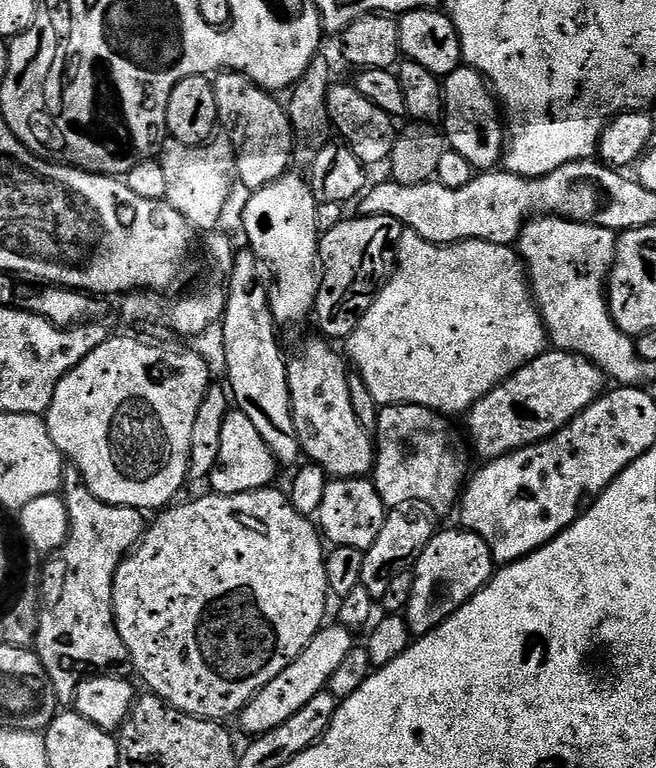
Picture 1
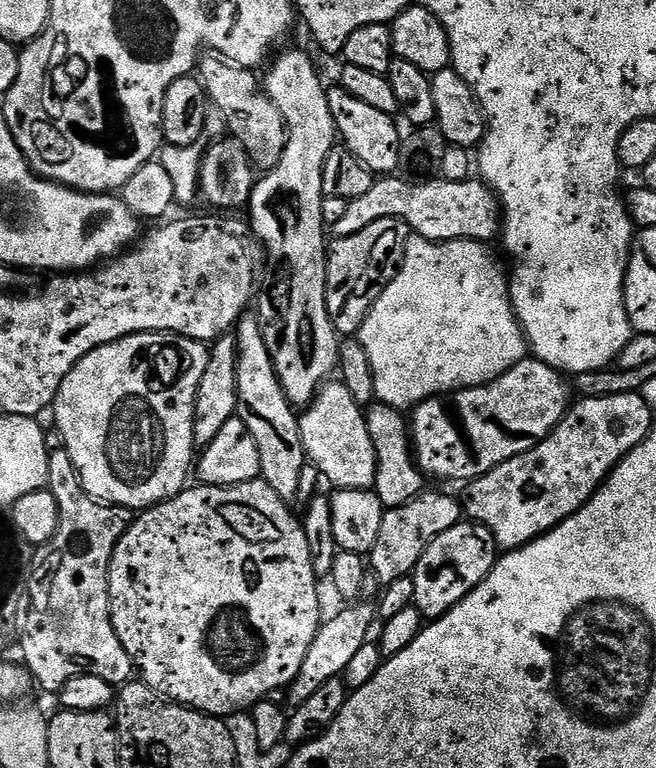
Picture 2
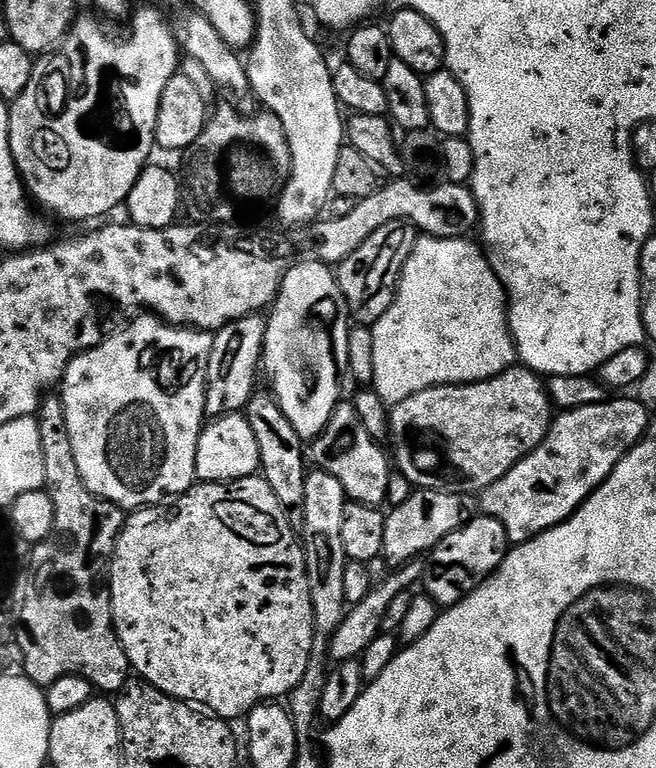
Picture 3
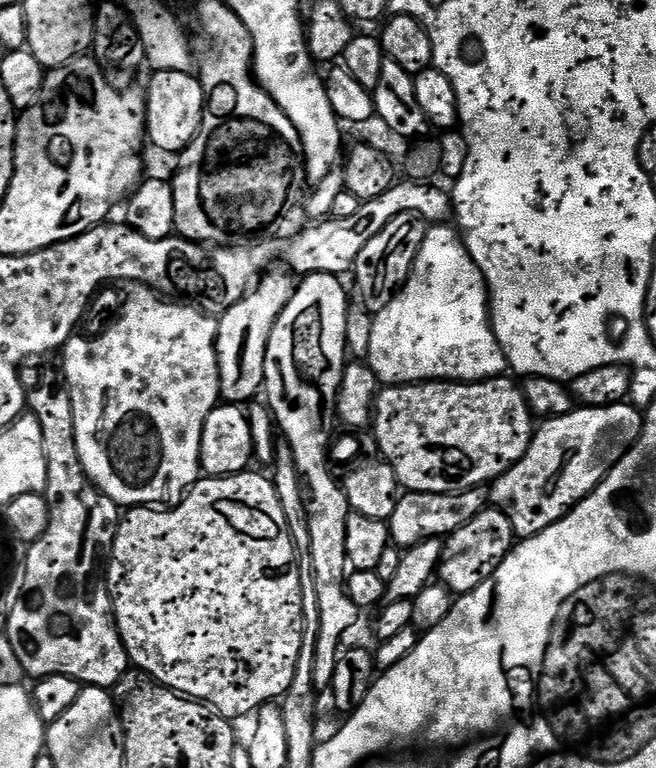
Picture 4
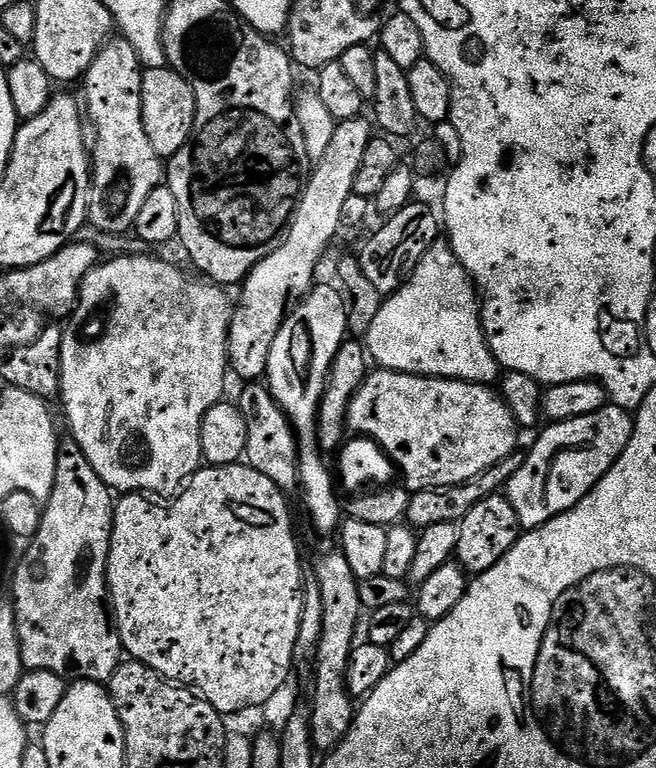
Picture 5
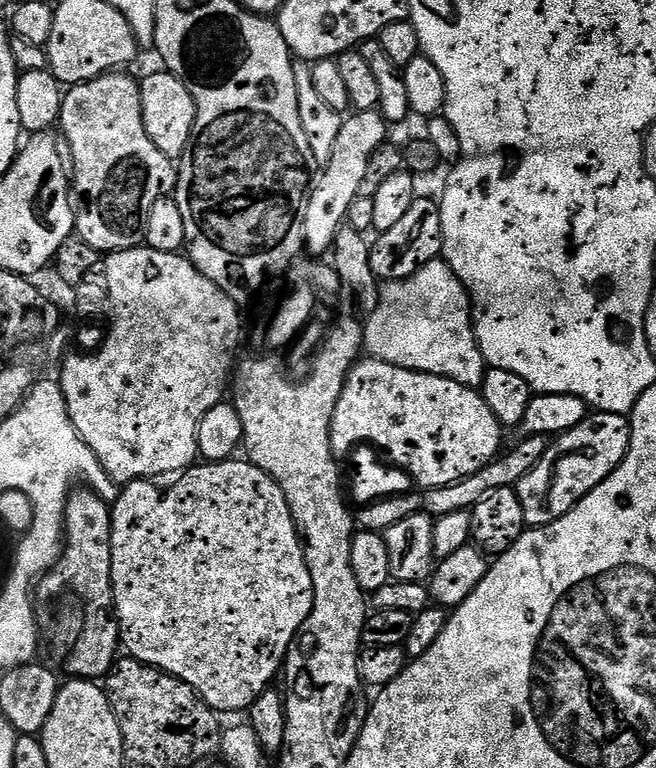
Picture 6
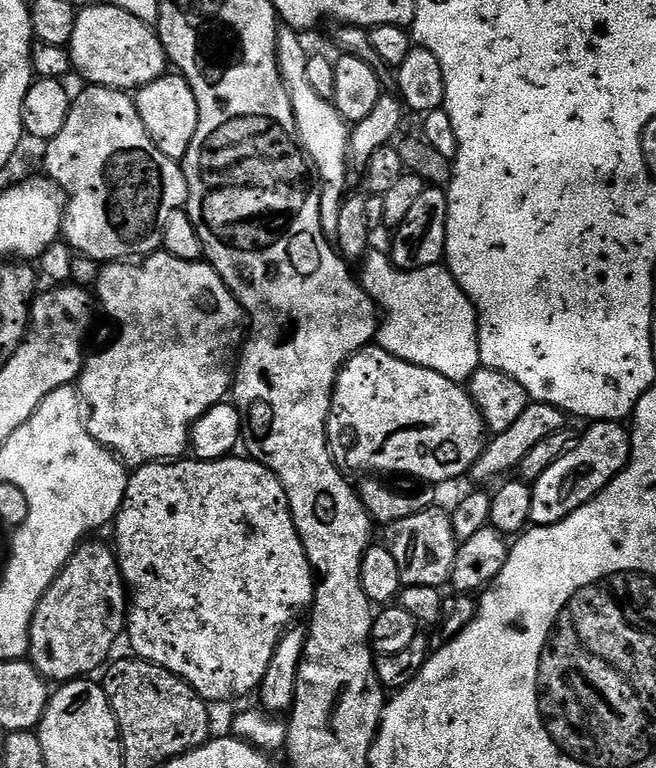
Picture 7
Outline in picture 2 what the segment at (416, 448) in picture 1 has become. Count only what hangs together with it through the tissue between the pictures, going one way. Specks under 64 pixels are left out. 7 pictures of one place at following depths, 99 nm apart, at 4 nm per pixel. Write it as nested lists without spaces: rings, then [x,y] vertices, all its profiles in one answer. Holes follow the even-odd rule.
[[[373,403],[366,412],[370,442],[374,442],[376,451],[376,487],[378,498],[383,502],[385,509],[397,508],[406,501],[413,500],[425,491],[425,473],[416,462],[413,451],[413,438],[410,435],[410,424],[405,413],[388,404]]]

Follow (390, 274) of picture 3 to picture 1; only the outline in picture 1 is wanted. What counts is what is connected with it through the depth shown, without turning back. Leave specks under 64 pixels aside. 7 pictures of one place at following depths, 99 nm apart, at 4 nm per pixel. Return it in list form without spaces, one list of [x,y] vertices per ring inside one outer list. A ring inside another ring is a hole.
[[[362,216],[356,220],[345,218],[334,230],[320,237],[318,272],[320,289],[316,295],[315,319],[320,319],[320,328],[325,337],[351,336],[360,320],[370,310],[381,288],[388,283],[393,271],[400,236],[405,227],[389,216]]]

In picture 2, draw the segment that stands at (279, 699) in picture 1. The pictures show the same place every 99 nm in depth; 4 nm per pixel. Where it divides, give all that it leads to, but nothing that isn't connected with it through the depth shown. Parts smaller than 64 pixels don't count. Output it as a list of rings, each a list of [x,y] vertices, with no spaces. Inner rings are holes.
[[[356,602],[351,606],[344,606],[344,609],[337,614],[333,620],[325,619],[321,623],[318,634],[314,642],[310,642],[310,650],[306,662],[302,662],[302,670],[297,674],[296,679],[290,685],[293,705],[306,702],[310,694],[322,690],[325,682],[330,682],[330,678],[335,676],[343,677],[346,666],[350,666],[354,654],[363,644],[369,643],[372,632],[372,623],[377,623],[378,608],[372,602]]]

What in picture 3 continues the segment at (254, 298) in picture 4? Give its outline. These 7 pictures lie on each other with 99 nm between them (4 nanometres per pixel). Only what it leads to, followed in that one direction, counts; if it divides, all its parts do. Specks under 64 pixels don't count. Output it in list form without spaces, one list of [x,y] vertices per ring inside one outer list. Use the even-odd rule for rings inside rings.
[[[253,314],[230,322],[213,335],[206,382],[205,417],[231,416],[243,413],[247,409],[257,391],[256,372],[258,376],[262,368],[267,329],[267,319],[263,315]]]

